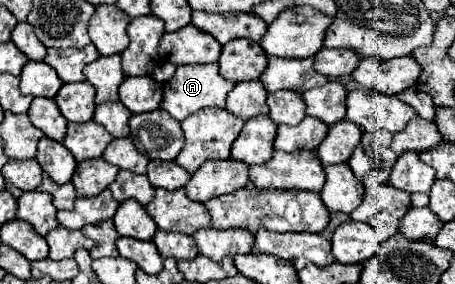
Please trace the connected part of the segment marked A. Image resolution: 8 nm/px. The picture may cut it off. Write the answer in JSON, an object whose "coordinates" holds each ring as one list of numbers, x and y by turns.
{"coordinates":[[194,64,194,66,178,66,172,80,168,80,164,84,164,100,160,102,160,108,166,110,172,118,176,120,184,120,190,114,202,110,202,108,224,108,226,106,226,96,228,92,234,88,232,80,224,80,224,76,220,76,220,68,218,64]]}

